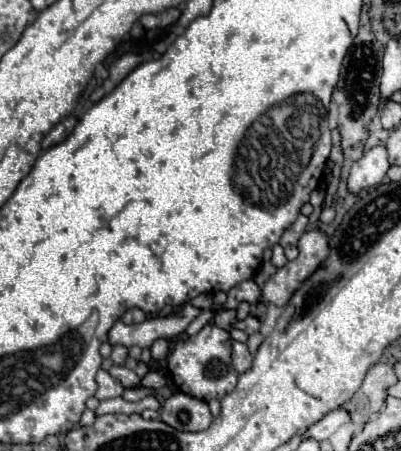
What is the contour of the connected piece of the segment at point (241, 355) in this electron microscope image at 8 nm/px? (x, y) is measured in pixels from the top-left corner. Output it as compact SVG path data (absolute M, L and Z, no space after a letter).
M231 341L231 347L233 347L233 367L237 369L237 373L243 373L251 367L251 353L247 351L247 345L245 343L239 343L239 341Z

